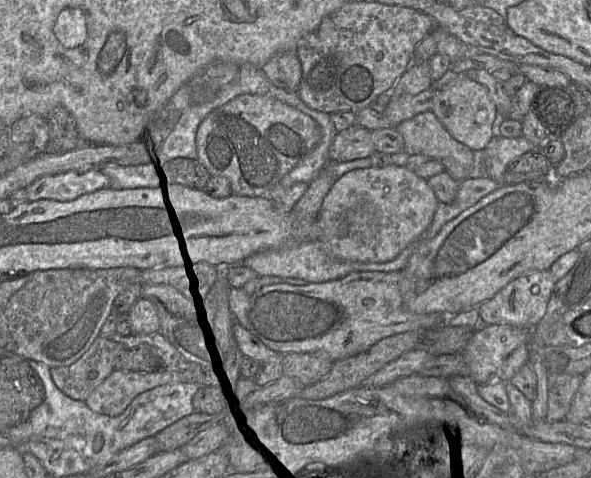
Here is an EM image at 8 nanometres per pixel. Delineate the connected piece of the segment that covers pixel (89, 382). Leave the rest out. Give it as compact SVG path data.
M98 336L76 362L50 368L52 379L65 395L85 402L90 393L115 370L114 360L123 348L118 341Z

